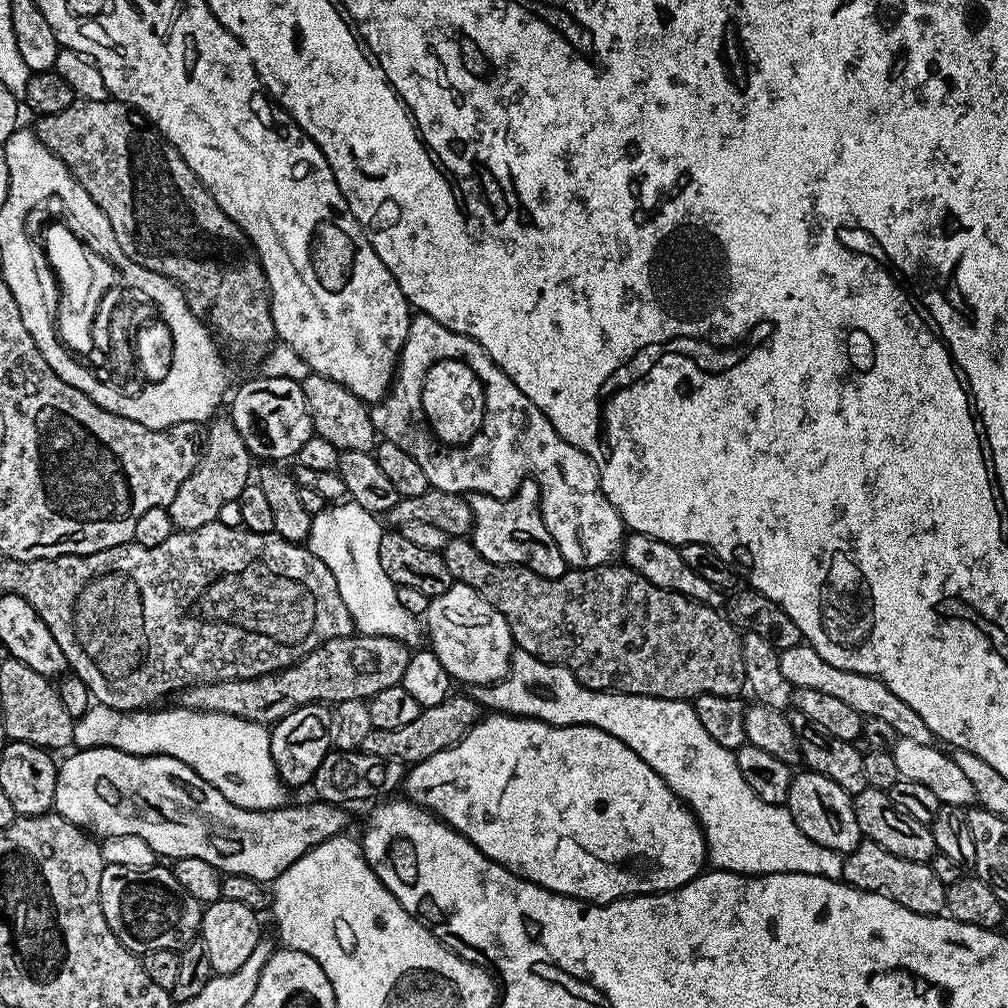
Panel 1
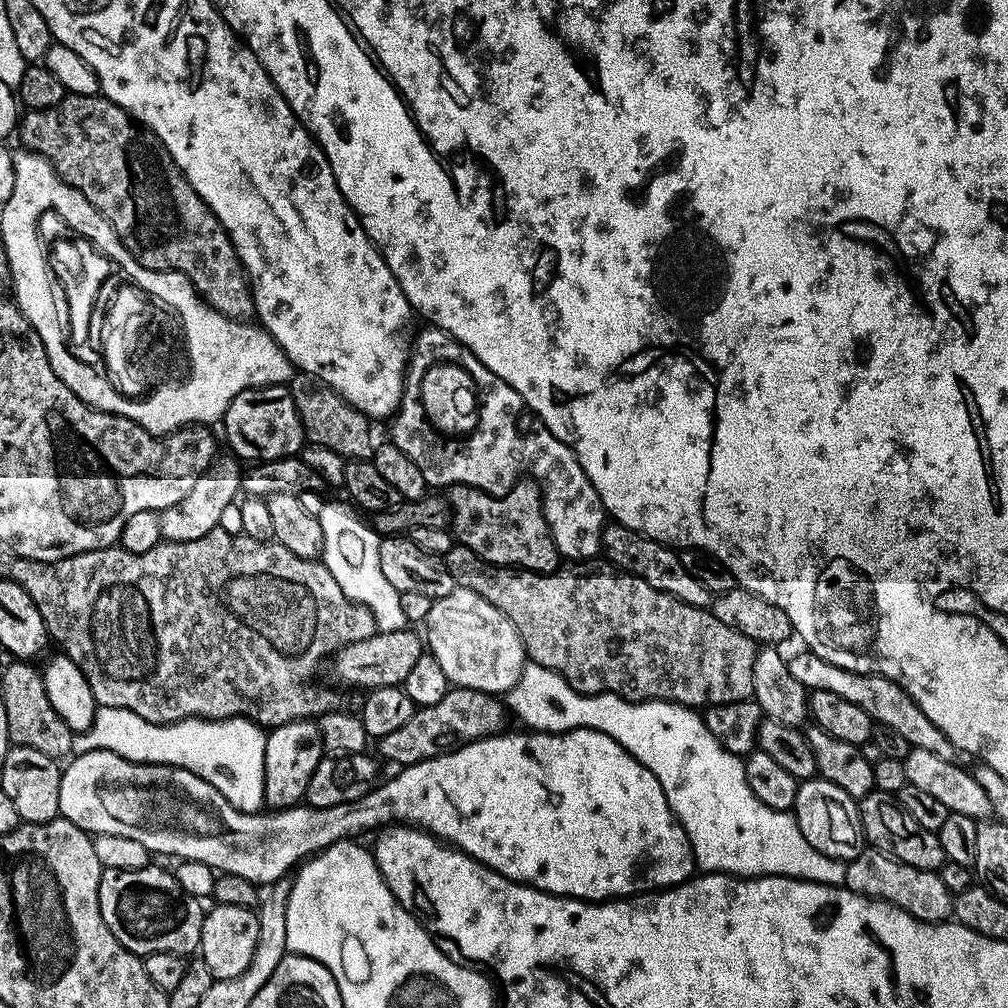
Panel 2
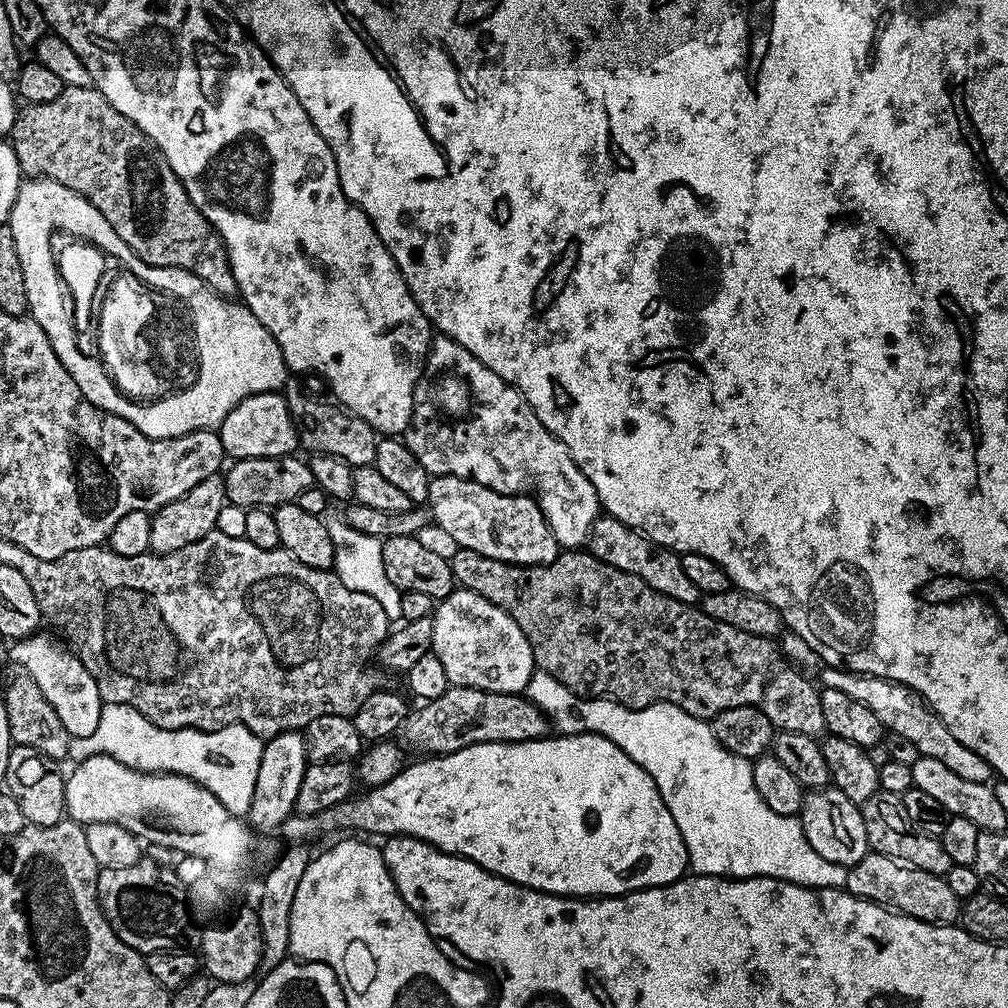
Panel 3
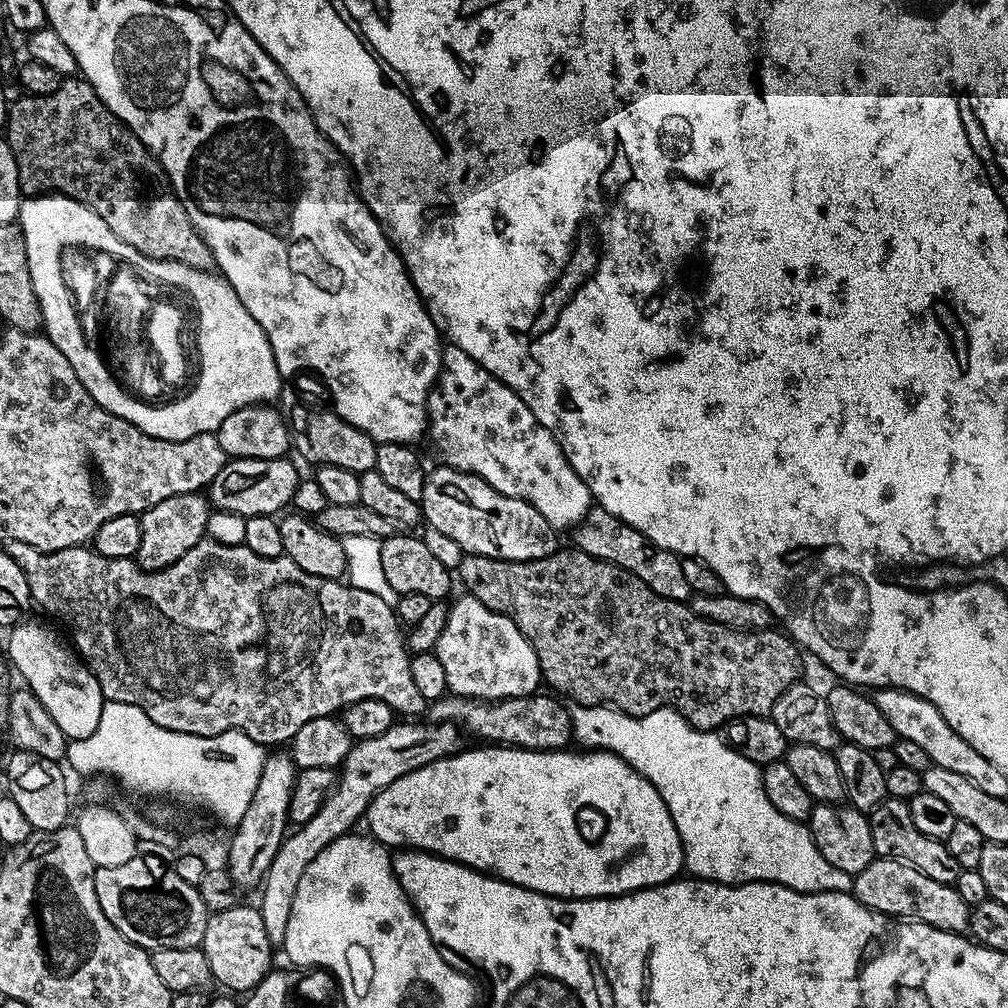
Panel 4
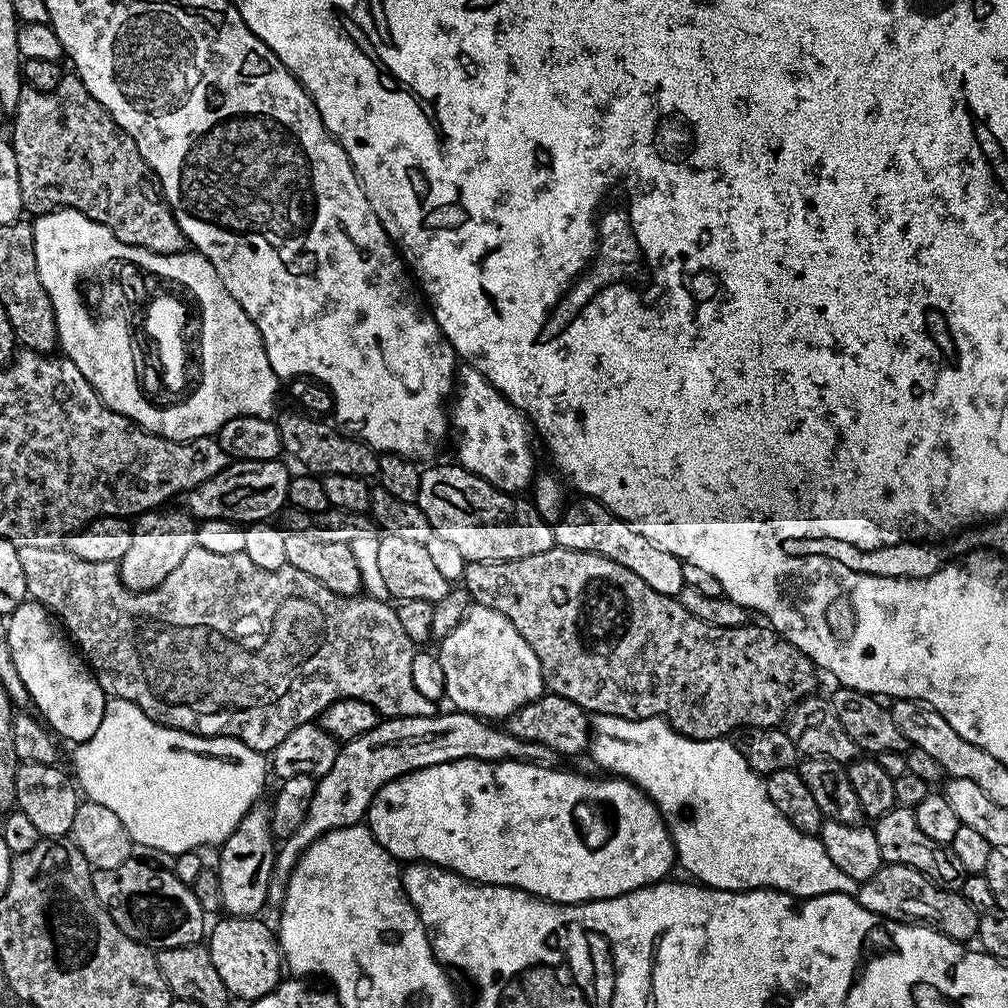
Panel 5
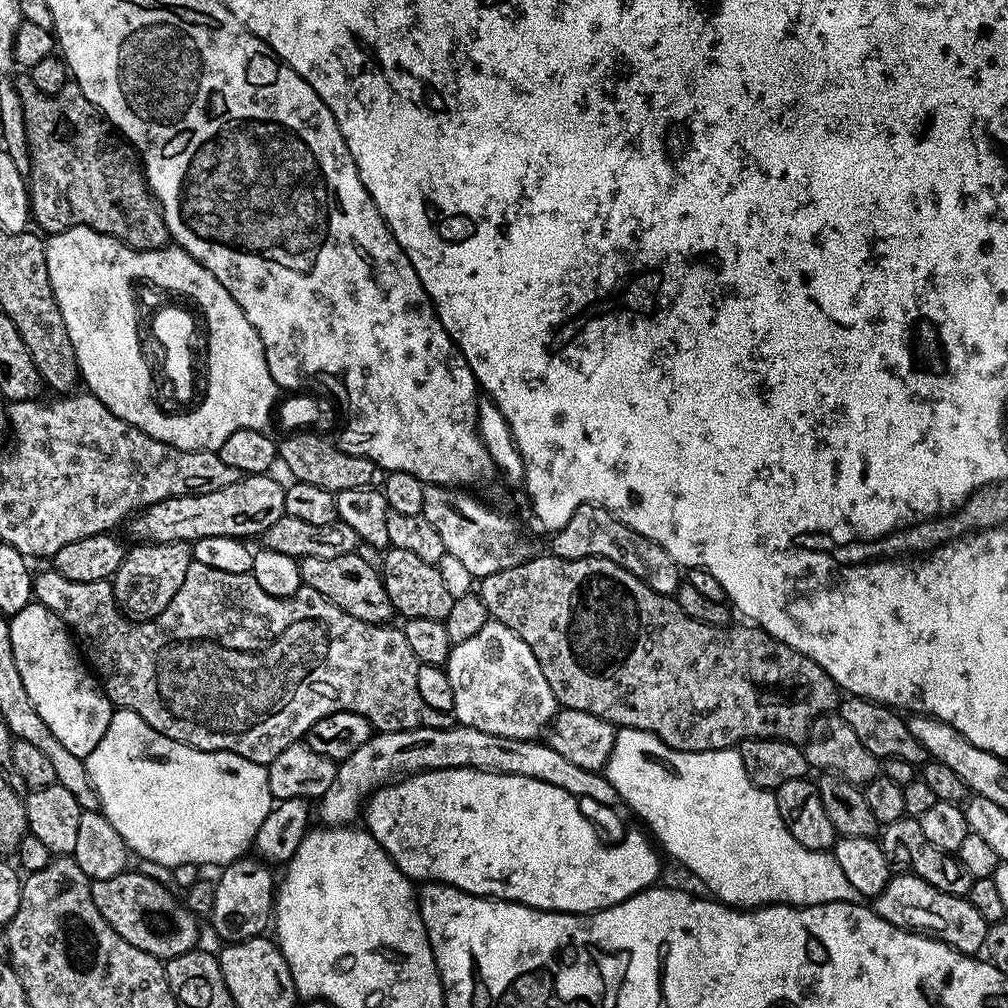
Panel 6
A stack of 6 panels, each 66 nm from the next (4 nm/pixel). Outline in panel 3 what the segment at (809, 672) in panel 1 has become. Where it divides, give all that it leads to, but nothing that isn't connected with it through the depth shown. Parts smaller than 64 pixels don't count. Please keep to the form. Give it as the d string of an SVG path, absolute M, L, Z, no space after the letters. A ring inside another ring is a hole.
M827 666L821 669L819 683L823 687L842 690L842 694L850 694L850 698L862 702L862 706L870 706L871 712L878 717L878 722L882 722L885 730L902 734L902 738L914 742L914 746L918 746L920 755L938 758L942 766L954 770L958 778L967 778L970 782L986 784L993 779L994 773L991 766L978 754L974 754L974 750L962 746L962 742L958 742L958 738L954 738L954 734L950 734L948 727L936 717L936 713L905 684Z

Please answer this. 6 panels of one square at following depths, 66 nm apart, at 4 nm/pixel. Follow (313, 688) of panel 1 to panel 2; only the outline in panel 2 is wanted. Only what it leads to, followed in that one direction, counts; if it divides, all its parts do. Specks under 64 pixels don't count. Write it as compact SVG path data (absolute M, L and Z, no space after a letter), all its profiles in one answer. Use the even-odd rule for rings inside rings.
M405 626L394 631L377 631L370 638L340 648L330 660L335 678L348 686L364 688L363 690L403 685L412 667L426 650L423 637L419 637L410 628Z

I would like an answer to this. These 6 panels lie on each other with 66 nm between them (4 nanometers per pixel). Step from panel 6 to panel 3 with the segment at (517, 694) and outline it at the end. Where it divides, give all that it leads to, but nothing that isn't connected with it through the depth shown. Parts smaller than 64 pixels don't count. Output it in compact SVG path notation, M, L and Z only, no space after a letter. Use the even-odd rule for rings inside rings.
M457 587L446 599L435 605L431 618L431 655L442 662L449 685L517 694L527 689L536 668L530 642L526 642L526 634L518 630L518 622L514 622L514 618L510 618L498 606L477 592Z

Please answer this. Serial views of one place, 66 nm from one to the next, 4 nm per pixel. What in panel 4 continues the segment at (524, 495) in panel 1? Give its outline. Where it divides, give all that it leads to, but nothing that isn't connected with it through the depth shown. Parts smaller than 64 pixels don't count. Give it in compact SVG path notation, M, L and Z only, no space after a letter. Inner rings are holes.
M436 466L436 469L434 469L433 472L431 469L431 471L425 475L424 485L422 486L422 498L418 503L420 505L423 523L427 525L427 527L438 530L439 533L446 534L447 537L454 539L465 553L473 556L489 556L495 560L541 560L542 558L551 556L553 552L557 551L557 529L552 528L550 522L546 522L546 518L542 518L542 514L538 514L538 510L534 510L534 506L530 506L525 500L519 500L518 498L510 498L509 496L498 494L498 490L494 490L494 486L490 486L486 481L482 478L478 478L472 472L459 472L457 468Z

